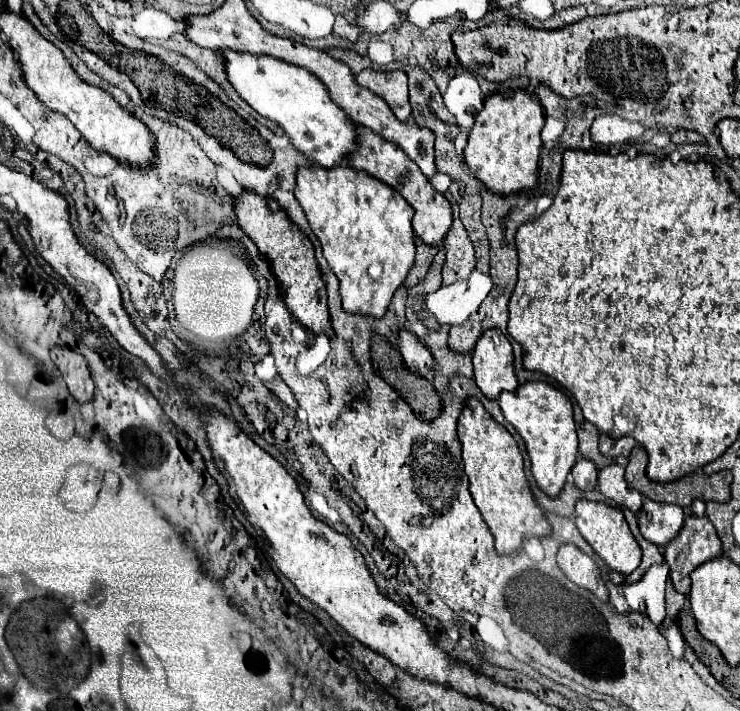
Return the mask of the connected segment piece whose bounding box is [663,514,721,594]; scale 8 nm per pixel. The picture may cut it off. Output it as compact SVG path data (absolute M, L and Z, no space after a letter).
M689 514L679 534L663 550L675 590L687 594L691 586L689 574L705 560L717 558L719 554L721 554L721 540L709 518Z

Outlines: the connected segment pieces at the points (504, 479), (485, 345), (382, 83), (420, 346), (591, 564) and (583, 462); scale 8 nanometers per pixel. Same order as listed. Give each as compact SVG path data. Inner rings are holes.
M467 398L463 402L457 434L463 446L463 464L469 478L469 492L495 538L497 552L511 554L519 550L525 536L543 538L551 534L551 526L543 510L537 506L525 480L523 456L515 438L487 414L477 398Z
M487 330L473 348L475 382L487 398L497 398L505 390L515 390L517 376L513 364L513 348L503 332Z
M363 70L357 74L357 82L371 90L373 94L385 98L385 102L391 106L393 114L407 122L411 116L409 106L409 94L407 94L407 74L403 70L393 72L377 72L377 70Z
M401 328L397 334L399 334L399 350L401 350L401 356L407 364L407 368L415 374L427 376L427 372L433 370L433 366L435 366L435 360L431 356L431 352L427 350L427 346L405 328Z
M561 544L557 552L557 564L569 576L569 580L577 582L581 588L589 588L595 596L599 596L599 600L609 600L597 562L581 552L577 546Z
M579 458L571 470L575 486L579 490L593 490L597 486L597 468L591 460Z

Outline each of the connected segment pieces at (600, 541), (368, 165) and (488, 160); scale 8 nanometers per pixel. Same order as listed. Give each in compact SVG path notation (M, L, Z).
M579 498L577 504L575 504L575 524L577 524L581 536L599 554L599 558L607 562L609 568L613 568L613 570L627 576L639 566L641 548L637 546L633 534L629 532L625 516L623 516L623 512L619 508L613 508L613 506L605 504L605 502L591 502L587 498Z
M359 126L359 140L361 140L361 144L359 144L357 152L353 152L349 156L349 166L357 168L357 170L365 170L371 176L379 178L381 182L389 184L393 190L397 190L413 206L413 210L415 210L413 232L425 244L439 244L443 240L443 236L447 234L449 224L453 222L449 200L431 186L431 182L423 176L423 172L419 170L419 166L397 144L383 140L381 136L377 136L375 132L371 132L365 126Z
M515 90L513 96L505 98L493 94L485 100L483 110L475 116L475 126L469 134L465 148L465 162L471 172L497 194L515 194L529 190L537 184L539 152L541 152L541 128L545 116L537 94L529 90Z

